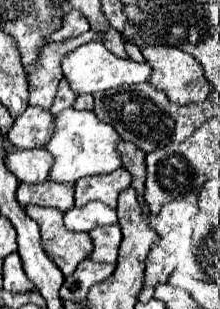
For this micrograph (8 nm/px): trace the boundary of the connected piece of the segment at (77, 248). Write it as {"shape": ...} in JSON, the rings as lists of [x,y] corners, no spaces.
{"shape":[[[32,207],[24,209],[34,221],[40,225],[42,245],[50,259],[60,267],[64,277],[74,273],[80,261],[84,261],[92,253],[92,239],[88,233],[70,233],[62,225],[62,211]]]}

